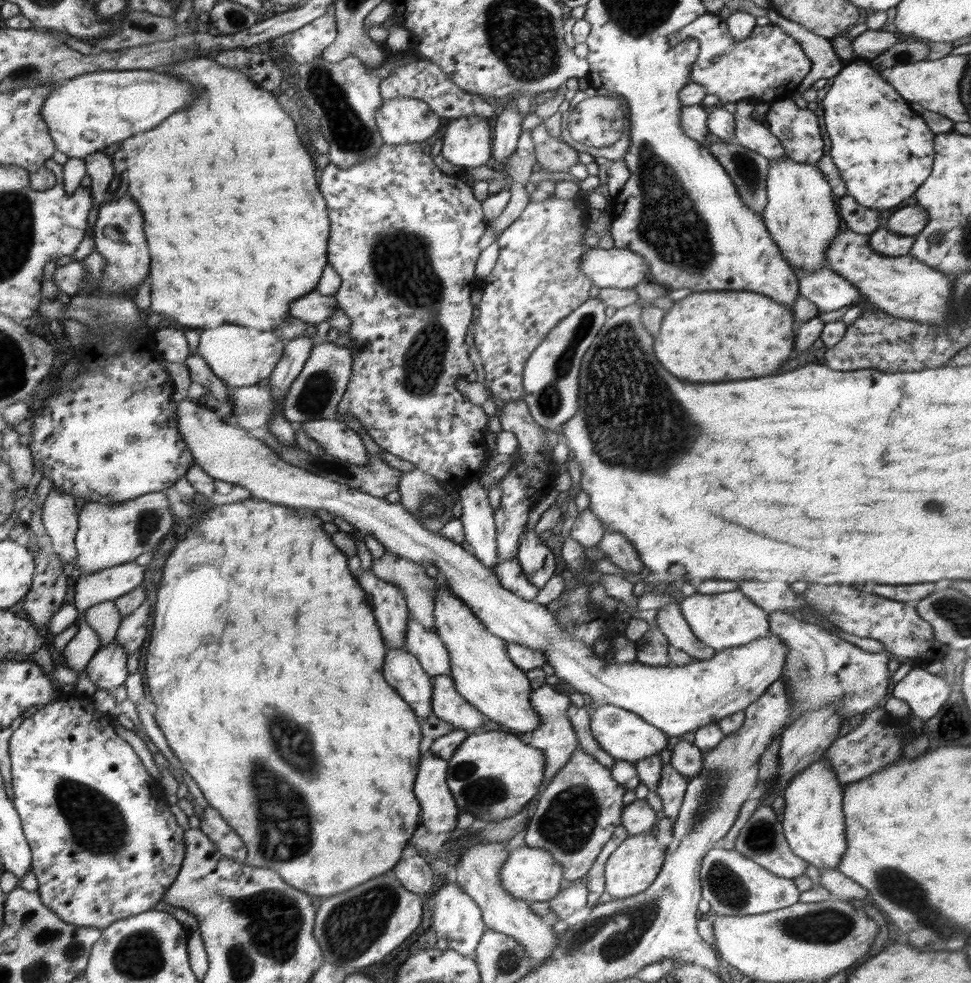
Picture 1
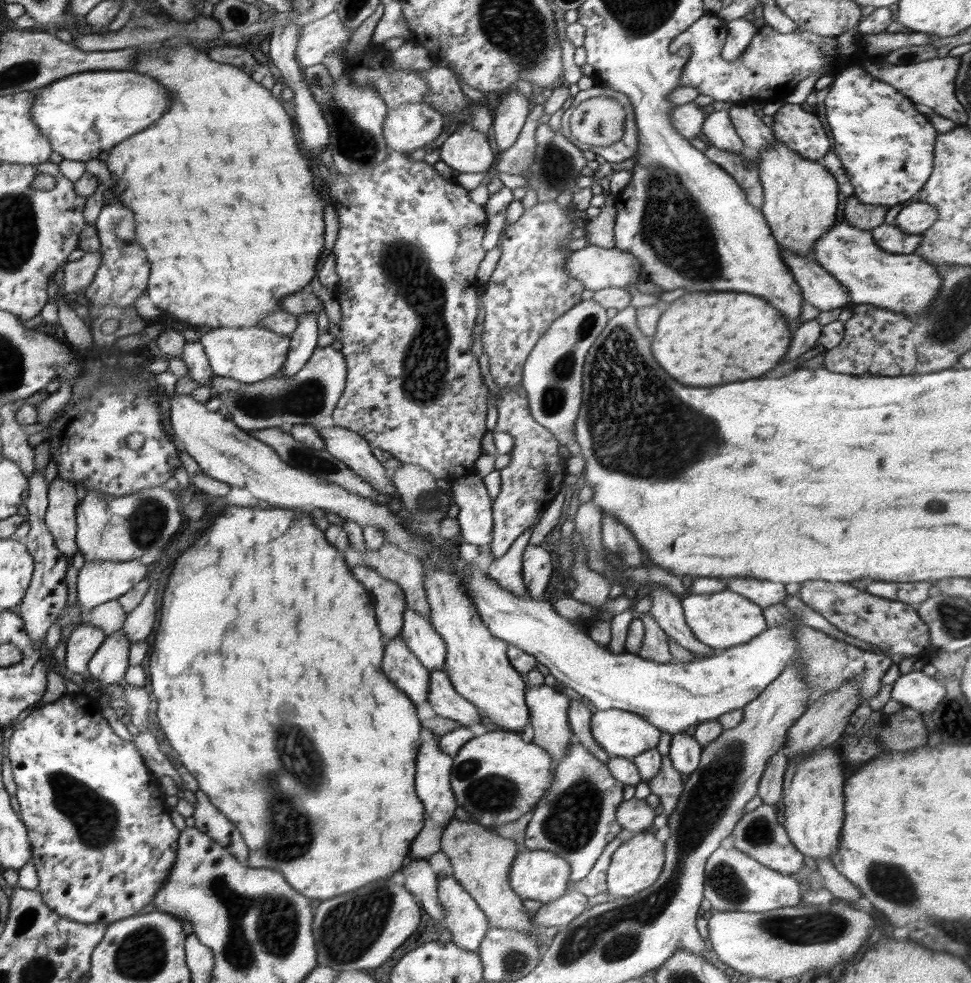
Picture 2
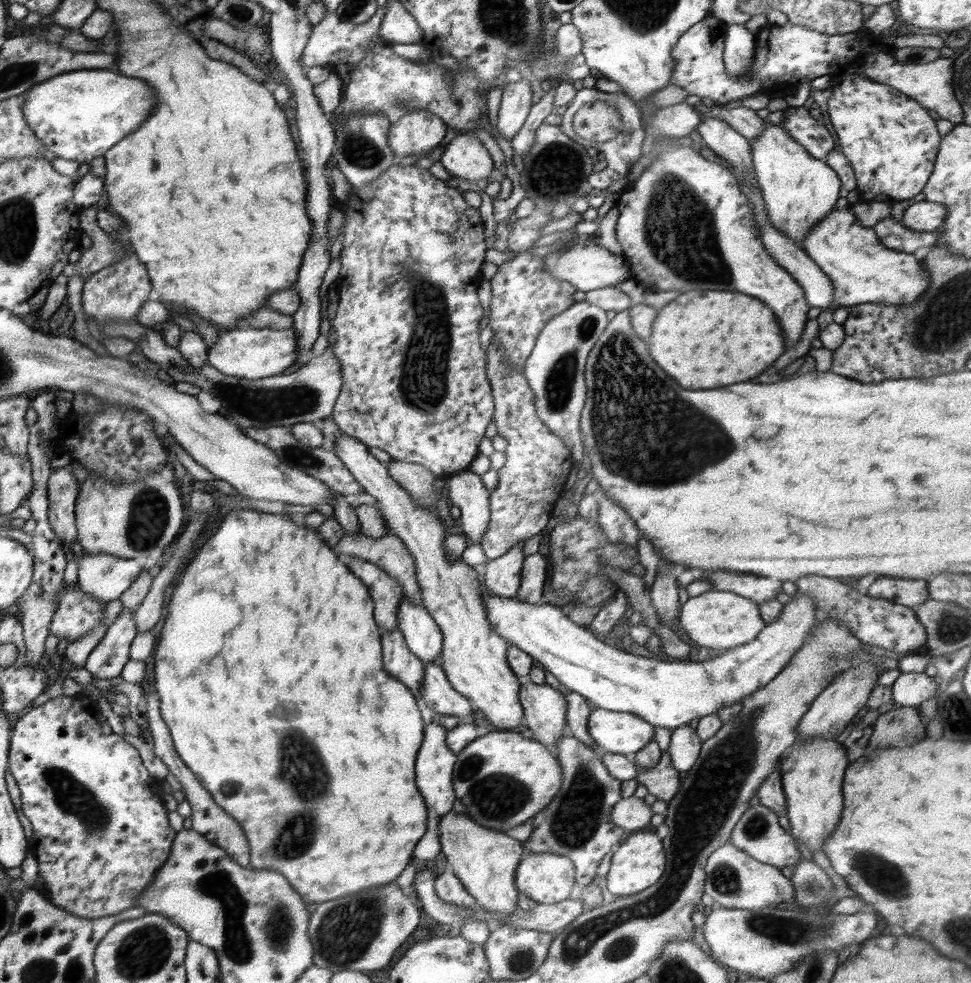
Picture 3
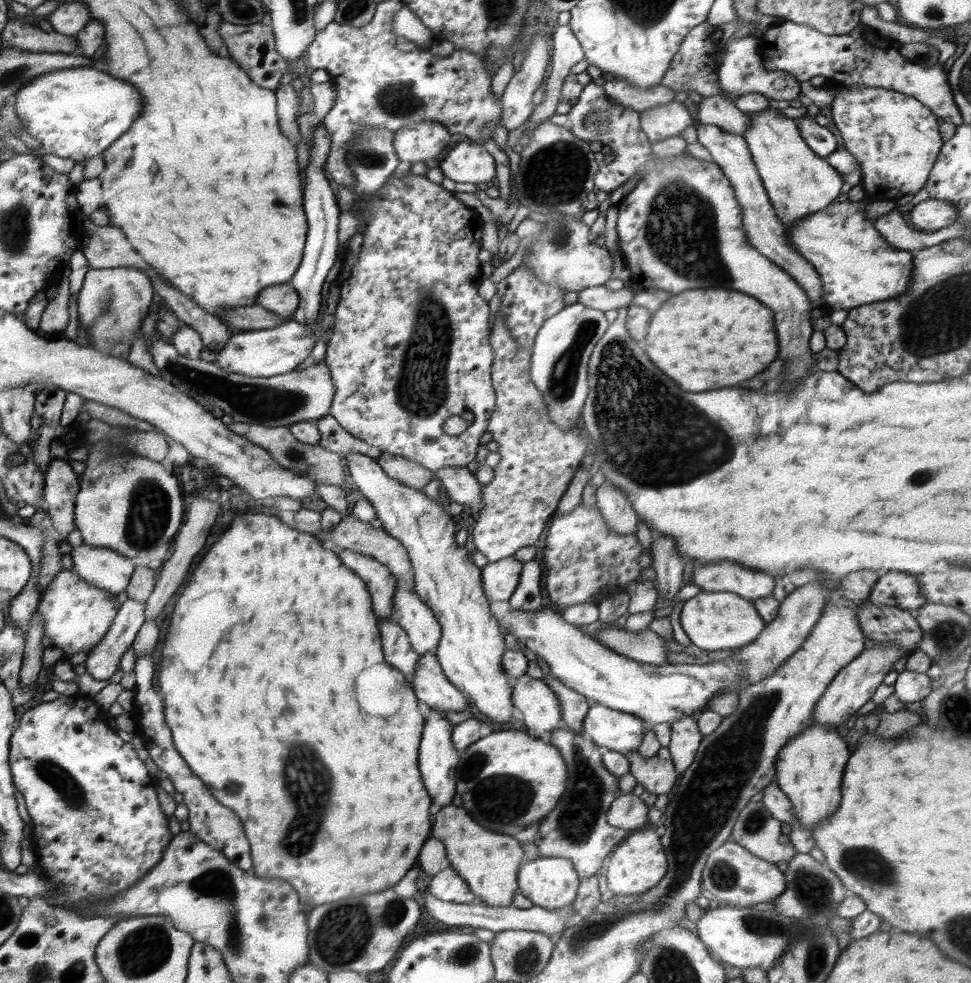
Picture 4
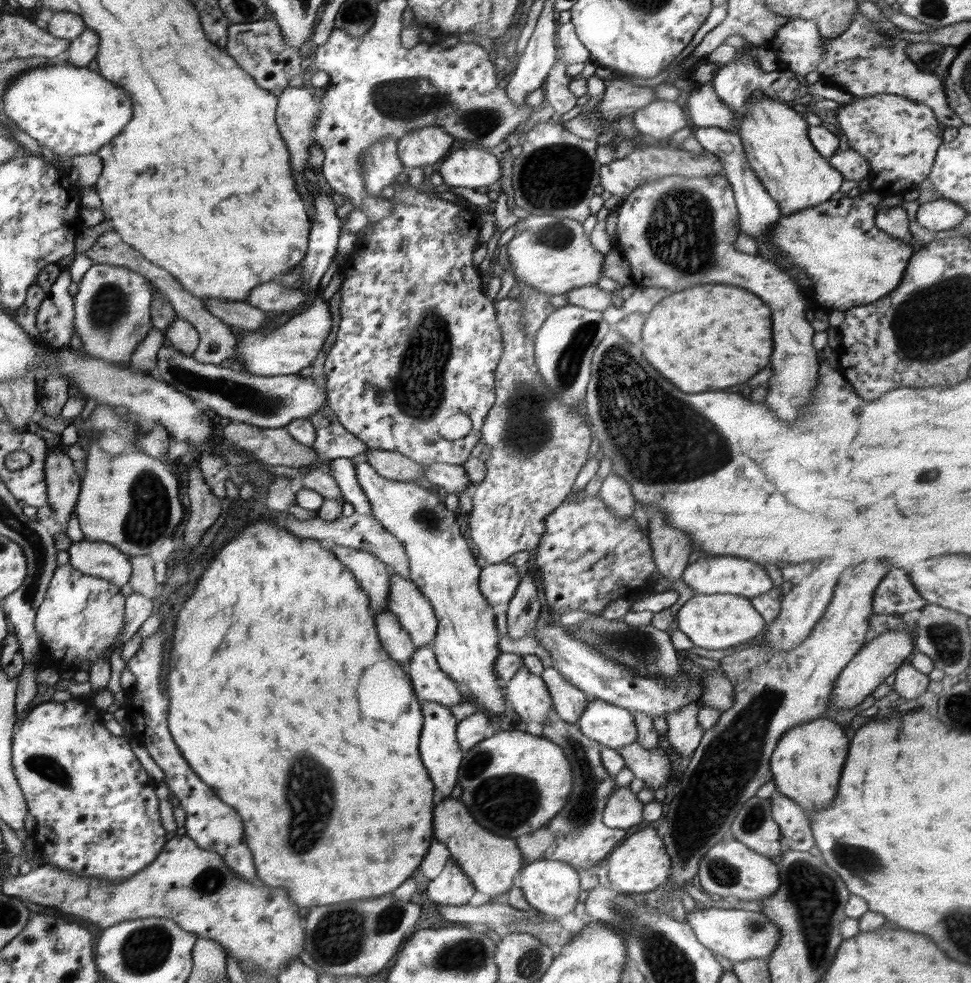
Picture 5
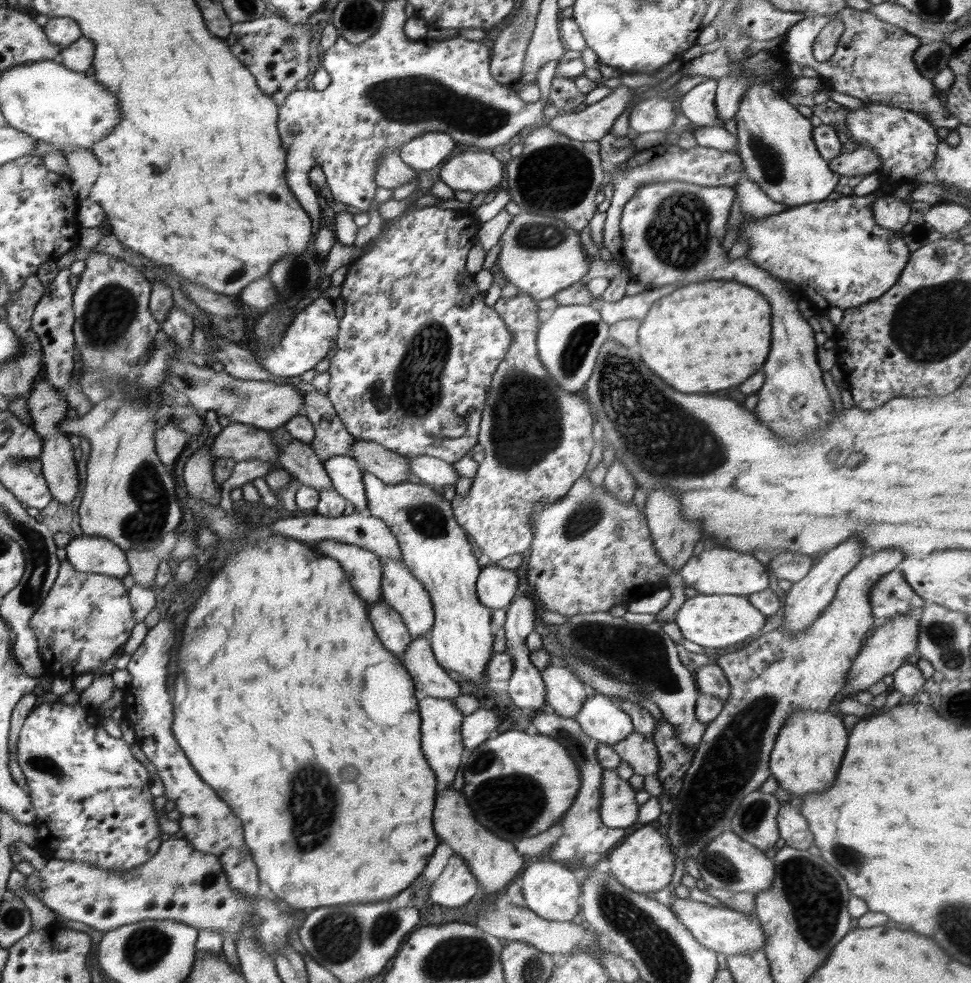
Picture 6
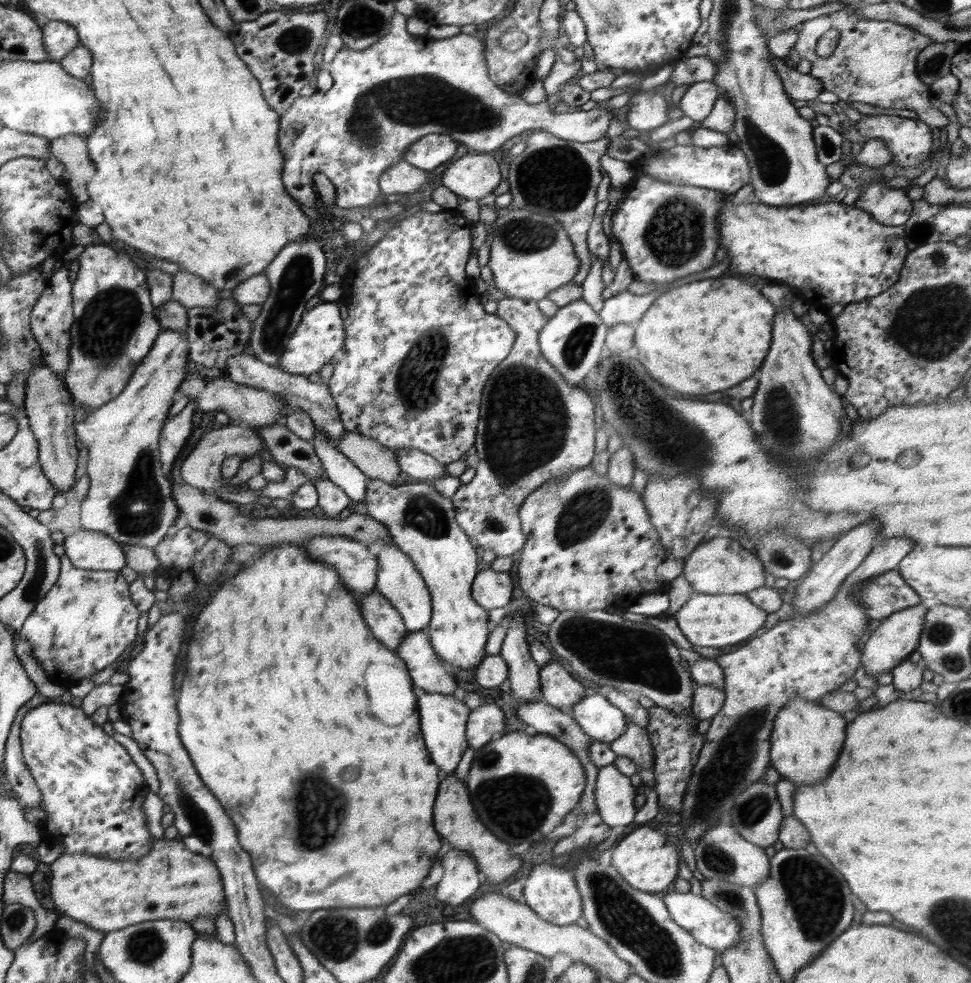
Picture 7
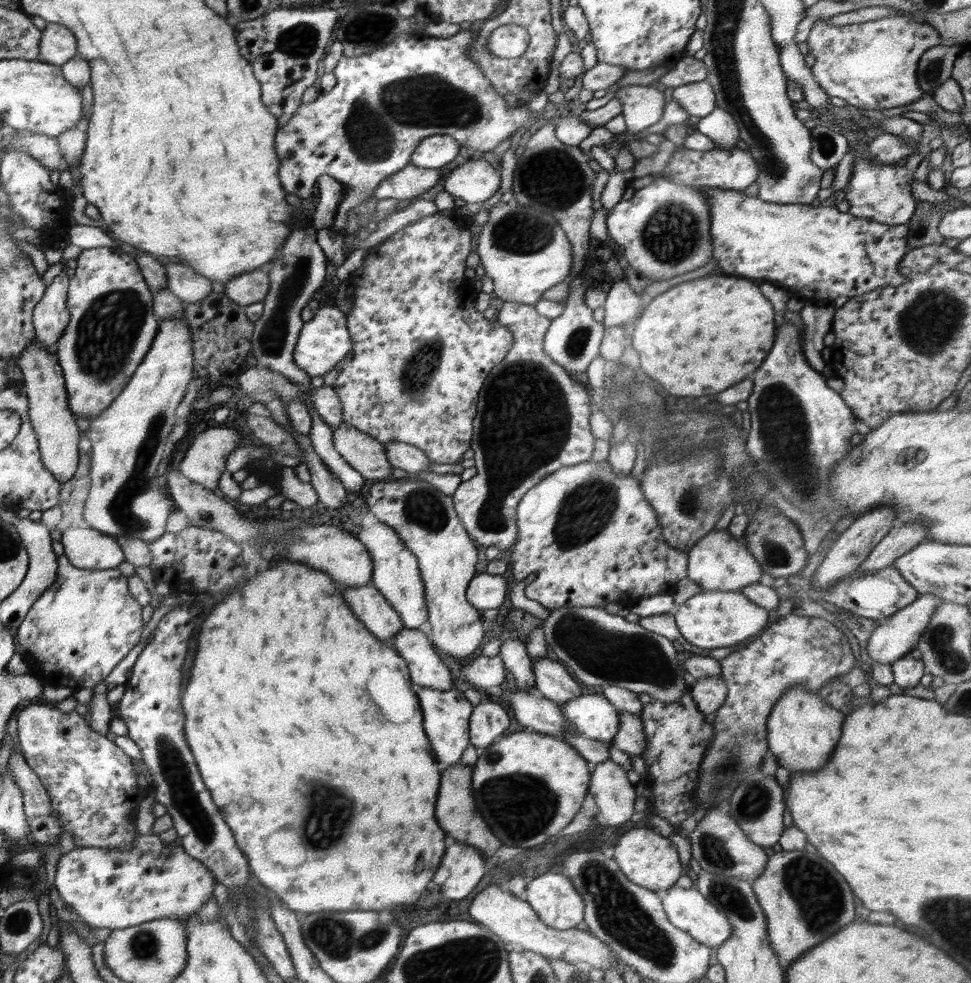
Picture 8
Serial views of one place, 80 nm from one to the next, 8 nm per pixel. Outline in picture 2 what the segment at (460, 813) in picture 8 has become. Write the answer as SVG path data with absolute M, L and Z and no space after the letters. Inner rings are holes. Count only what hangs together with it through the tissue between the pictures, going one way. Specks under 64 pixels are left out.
M454 819L443 830L441 851L450 859L454 870L453 878L478 903L490 924L525 933L538 928L533 924L530 913L524 910L523 899L514 894L508 884L508 870L518 855L514 840L502 838L493 830L481 827L473 821Z

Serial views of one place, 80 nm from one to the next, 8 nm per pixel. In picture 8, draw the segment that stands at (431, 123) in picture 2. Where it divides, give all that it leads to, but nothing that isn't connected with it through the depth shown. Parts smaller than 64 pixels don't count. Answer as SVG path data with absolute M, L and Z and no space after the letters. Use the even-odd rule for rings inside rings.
M447 135L426 137L411 154L411 163L421 169L441 169L458 156L460 147L459 142Z

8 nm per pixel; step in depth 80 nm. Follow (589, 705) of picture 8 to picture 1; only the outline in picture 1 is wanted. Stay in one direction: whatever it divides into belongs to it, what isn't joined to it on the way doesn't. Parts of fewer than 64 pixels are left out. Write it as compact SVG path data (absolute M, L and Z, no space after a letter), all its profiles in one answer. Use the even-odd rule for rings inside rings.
M603 704L598 706L590 719L592 736L599 742L599 745L616 760L636 762L638 759L650 755L660 755L660 752L667 747L670 736L663 730L652 726L636 713Z

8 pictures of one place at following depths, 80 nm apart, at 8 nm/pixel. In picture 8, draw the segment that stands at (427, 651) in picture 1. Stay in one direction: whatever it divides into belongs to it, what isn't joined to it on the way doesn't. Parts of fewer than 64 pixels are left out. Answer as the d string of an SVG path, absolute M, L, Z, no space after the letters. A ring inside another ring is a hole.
M380 521L368 526L360 524L356 537L364 544L373 560L370 584L374 585L400 614L404 627L417 629L428 618L428 605L426 605L424 583L414 553L403 544L403 540L396 536L387 524Z

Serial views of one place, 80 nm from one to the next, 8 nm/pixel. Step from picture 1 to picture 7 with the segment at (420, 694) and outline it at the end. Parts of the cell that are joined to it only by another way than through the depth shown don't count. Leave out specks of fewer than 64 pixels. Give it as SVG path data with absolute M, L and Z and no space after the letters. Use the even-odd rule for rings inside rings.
M370 591L363 597L356 595L356 599L360 602L361 616L364 616L374 638L378 638L383 645L396 651L409 632L402 615L378 591Z

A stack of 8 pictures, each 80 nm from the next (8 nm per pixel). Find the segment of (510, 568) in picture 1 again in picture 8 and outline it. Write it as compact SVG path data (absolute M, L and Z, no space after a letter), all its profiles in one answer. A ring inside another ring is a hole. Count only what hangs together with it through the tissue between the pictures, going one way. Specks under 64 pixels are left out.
M481 573L476 575L466 589L468 603L481 612L500 609L508 594L508 582L502 575Z

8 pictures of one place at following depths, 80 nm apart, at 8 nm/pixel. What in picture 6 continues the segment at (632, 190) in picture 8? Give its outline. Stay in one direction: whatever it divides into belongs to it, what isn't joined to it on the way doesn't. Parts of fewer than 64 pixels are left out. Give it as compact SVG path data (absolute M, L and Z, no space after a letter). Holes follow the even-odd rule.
M668 181L659 184L646 184L640 186L634 196L624 205L621 219L620 232L622 237L623 266L629 270L632 281L641 282L644 285L664 286L670 282L706 282L706 280L736 280L740 284L748 284L756 290L760 290L768 302L772 304L772 348L768 354L768 360L764 362L764 376L766 382L758 392L758 418L774 434L786 440L800 440L804 436L816 434L823 430L833 419L833 401L824 381L823 372L819 366L817 357L817 345L815 332L802 317L798 310L798 302L792 298L793 288L788 282L777 276L772 276L761 266L754 264L751 260L738 257L736 260L724 258L724 250L720 248L728 225L728 216L732 202L737 196L734 188L729 186L704 186L692 184L691 182Z

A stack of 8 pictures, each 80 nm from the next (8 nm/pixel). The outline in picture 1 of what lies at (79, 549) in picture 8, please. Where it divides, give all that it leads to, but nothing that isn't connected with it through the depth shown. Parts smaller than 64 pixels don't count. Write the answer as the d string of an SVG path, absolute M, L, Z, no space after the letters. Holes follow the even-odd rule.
M134 561L124 565L106 567L93 573L82 573L75 582L72 594L78 616L74 623L78 624L81 615L92 606L104 601L114 601L119 596L141 584L146 567L138 566Z

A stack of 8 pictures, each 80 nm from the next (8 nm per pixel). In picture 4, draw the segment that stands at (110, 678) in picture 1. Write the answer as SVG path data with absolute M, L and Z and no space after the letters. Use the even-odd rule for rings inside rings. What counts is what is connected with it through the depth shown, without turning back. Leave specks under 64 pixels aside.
M127 598L105 638L87 656L85 667L94 680L110 679L118 670L122 655L133 646L144 622L144 603Z

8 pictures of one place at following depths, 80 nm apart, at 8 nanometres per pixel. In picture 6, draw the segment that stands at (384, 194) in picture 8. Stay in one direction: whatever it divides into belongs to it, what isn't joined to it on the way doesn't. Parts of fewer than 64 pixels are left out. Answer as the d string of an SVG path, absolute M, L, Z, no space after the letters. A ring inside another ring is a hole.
M393 148L387 151L379 158L377 162L376 174L374 182L382 188L390 188L394 190L402 184L408 184L415 176L418 177L419 171L408 166L399 155L398 150Z

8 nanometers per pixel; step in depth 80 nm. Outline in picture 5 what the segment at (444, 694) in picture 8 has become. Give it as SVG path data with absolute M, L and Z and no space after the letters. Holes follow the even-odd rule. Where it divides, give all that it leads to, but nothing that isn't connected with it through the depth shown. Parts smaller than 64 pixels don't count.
M423 701L421 712L423 713L423 727L419 740L420 756L430 774L430 780L434 784L434 806L436 806L446 796L450 796L458 783L457 774L464 752L456 738L459 722L449 707L438 704L438 702Z

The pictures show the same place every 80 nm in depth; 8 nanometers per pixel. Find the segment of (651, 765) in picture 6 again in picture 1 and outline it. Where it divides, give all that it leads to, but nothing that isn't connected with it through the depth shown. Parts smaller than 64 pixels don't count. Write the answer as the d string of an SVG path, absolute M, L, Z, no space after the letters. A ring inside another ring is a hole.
M671 763L661 768L661 777L656 787L656 794L663 802L666 818L676 820L688 786L689 778L680 774Z

